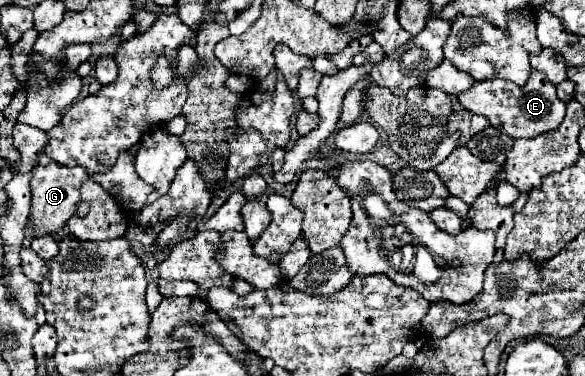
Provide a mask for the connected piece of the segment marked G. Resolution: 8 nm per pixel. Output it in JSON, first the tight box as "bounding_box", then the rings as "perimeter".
{"bounding_box":[31,152,89,236],"perimeter":[[[45,152],[39,154],[39,164],[31,172],[31,216],[35,220],[35,236],[43,236],[43,232],[57,232],[77,210],[77,204],[81,202],[79,188],[89,178],[87,170],[83,166],[63,166],[51,160]]]}

